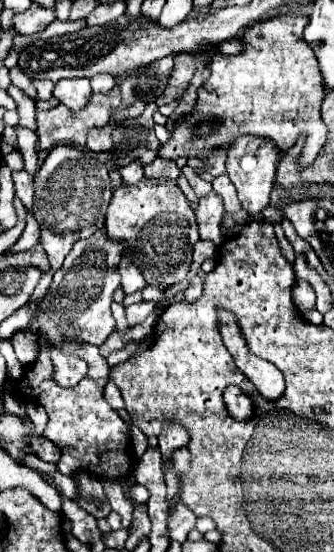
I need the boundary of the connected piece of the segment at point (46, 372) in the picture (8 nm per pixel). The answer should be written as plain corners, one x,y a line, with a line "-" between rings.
64,343
64,351
72,351
88,363
88,375
74,387
64,389
54,383
52,377
52,361
46,351
38,355
38,359
26,367
22,379
16,383
16,393
22,401
36,401
46,409
48,423
44,429
44,437
56,443
62,451
60,461
56,463
62,475
74,475
78,471
88,471
102,479
124,479
124,475
132,473
134,461
130,453
130,431
128,425
116,415
116,411
104,399
104,387
108,383
110,365
98,353
96,345
76,345

